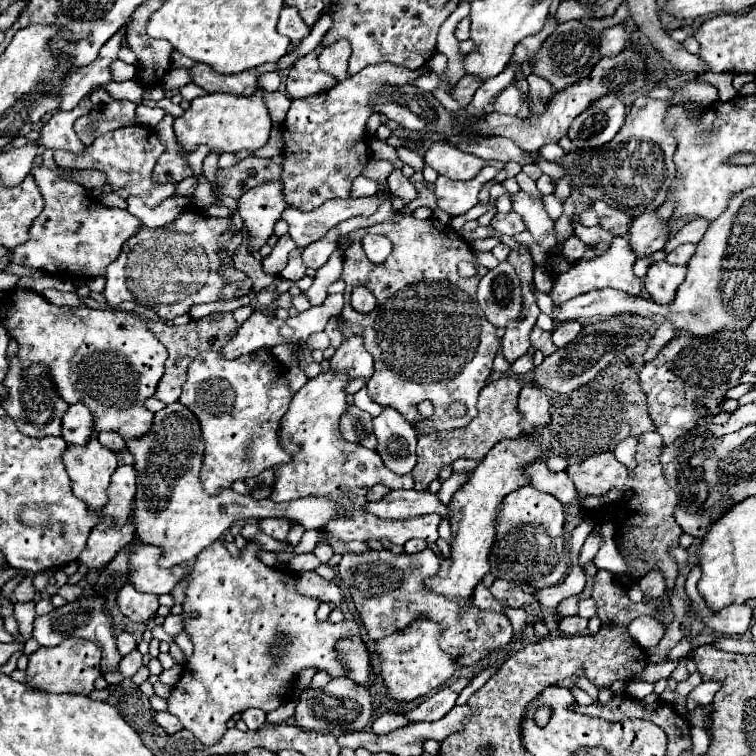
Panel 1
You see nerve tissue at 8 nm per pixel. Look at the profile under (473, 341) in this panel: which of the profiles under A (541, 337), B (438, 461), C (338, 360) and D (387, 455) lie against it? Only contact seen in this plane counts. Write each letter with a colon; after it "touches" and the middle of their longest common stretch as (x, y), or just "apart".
A: apart
B: touches (461, 427)
C: touches (366, 349)
D: touches (403, 416)

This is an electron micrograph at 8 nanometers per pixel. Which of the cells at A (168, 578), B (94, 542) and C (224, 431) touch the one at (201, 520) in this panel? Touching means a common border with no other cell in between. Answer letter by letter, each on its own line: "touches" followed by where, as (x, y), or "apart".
A: touches (159, 555)
B: touches (134, 528)
C: touches (202, 452)

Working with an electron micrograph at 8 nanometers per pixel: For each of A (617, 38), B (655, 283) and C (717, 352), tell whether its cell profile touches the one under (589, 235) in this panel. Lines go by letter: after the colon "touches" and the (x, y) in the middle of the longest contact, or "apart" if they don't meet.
A: apart
B: apart
C: apart

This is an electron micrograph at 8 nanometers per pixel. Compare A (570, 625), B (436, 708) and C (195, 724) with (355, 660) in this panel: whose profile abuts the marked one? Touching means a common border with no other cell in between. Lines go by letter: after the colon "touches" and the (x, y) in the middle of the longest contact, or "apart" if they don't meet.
A: apart
B: apart
C: touches (342, 638)

